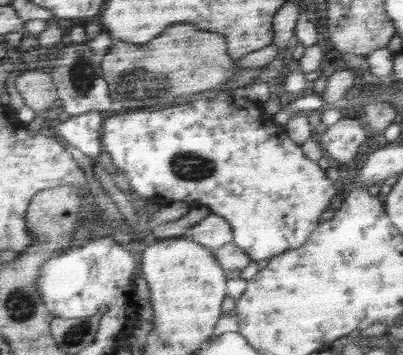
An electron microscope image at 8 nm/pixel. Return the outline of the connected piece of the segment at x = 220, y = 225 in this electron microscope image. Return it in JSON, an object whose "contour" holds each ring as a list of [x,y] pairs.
{"contour":[[[212,212],[197,224],[190,226],[183,236],[194,239],[203,247],[211,250],[234,241],[234,231],[227,219]]]}

